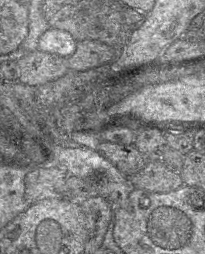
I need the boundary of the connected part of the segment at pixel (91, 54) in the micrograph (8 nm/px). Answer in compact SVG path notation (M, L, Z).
M97 40L78 41L75 52L67 58L68 68L75 71L87 71L107 65L114 60L118 51Z

